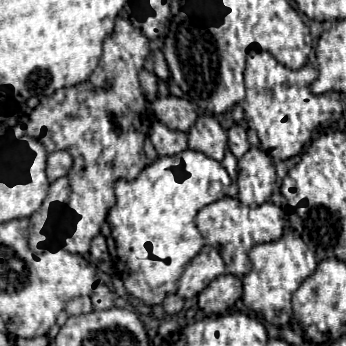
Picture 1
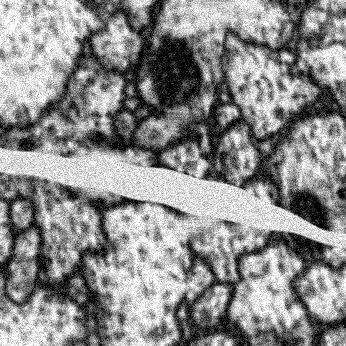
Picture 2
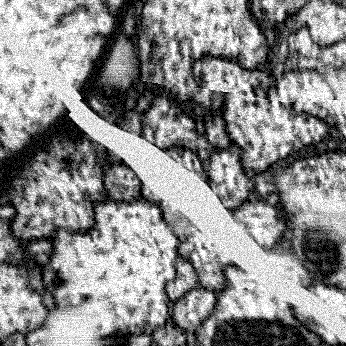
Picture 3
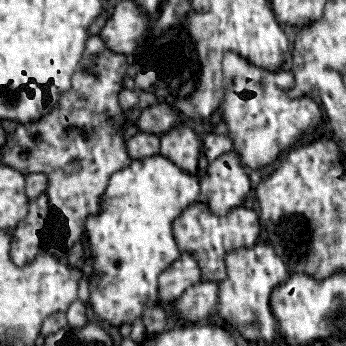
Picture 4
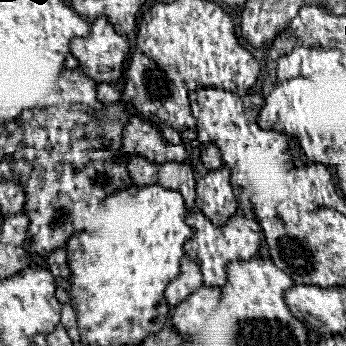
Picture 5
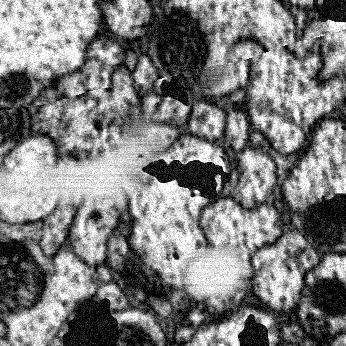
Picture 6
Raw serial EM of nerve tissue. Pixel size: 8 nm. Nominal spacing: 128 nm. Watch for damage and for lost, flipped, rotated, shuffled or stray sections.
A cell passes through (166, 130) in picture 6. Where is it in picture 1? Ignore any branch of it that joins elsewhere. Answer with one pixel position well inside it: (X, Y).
(167, 143)

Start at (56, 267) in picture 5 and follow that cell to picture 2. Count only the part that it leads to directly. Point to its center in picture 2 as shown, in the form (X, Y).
(77, 287)

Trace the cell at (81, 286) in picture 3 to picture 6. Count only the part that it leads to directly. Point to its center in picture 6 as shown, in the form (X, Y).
(165, 199)

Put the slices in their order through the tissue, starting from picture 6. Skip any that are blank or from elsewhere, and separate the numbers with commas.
6, 1, 4, 2, 5, 3

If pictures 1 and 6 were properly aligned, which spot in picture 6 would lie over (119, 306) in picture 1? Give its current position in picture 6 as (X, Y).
(128, 311)

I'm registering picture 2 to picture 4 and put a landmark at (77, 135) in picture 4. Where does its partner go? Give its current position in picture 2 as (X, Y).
(69, 138)

